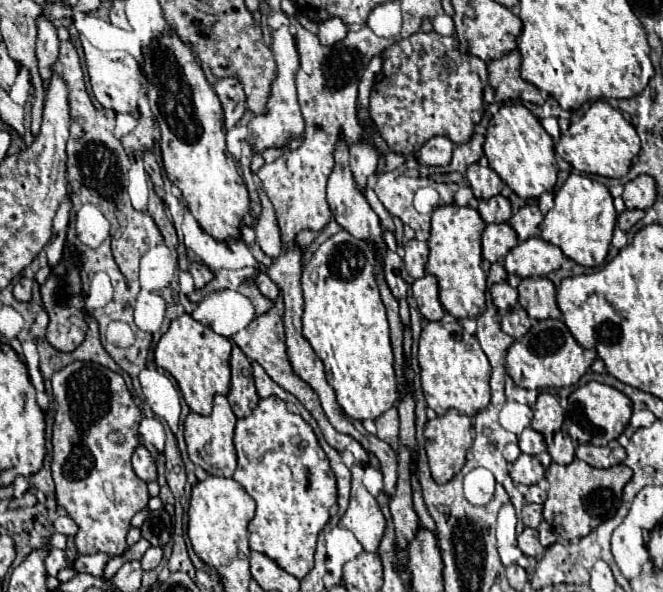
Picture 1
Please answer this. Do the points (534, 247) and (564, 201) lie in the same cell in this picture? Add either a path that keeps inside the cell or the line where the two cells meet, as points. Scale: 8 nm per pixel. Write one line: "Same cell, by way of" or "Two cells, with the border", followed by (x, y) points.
Two cells, with the border (540, 237), (543, 238), (543, 240), (549, 242), (549, 244), (554, 244), (555, 246), (558, 246), (563, 251), (566, 260)

